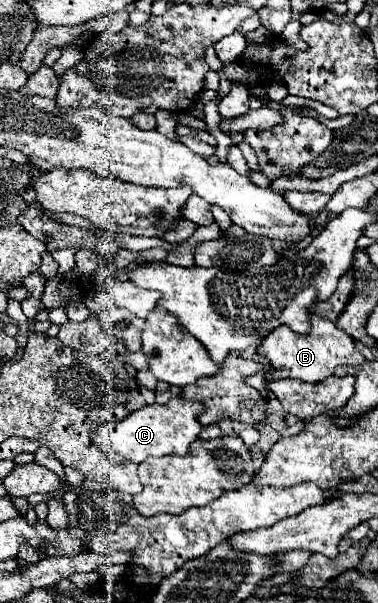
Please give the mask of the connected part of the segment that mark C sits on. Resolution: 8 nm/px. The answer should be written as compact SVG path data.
M181 396L171 398L167 404L151 404L145 406L133 414L129 414L121 422L109 422L99 426L93 432L93 442L101 446L107 454L121 454L129 458L131 462L139 464L149 456L185 456L189 450L189 444L199 436L201 424L197 422L197 416L205 410L201 402L189 402Z

